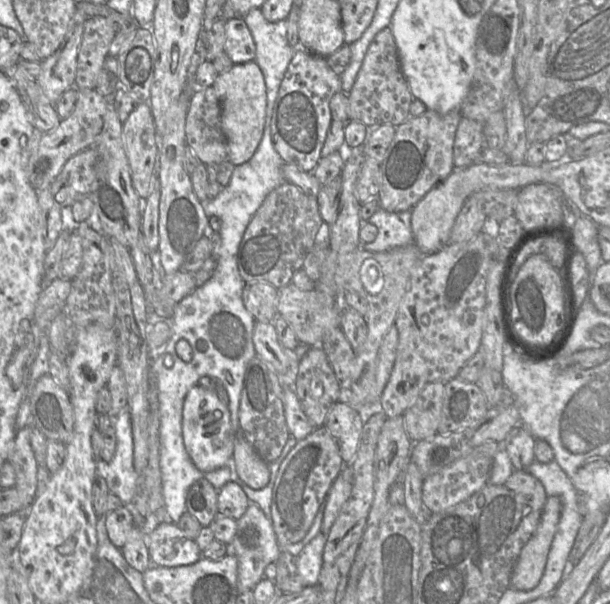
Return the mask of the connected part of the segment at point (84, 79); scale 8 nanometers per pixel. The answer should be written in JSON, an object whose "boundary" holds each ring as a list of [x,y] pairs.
{"boundary":[[[95,16],[87,18],[84,24],[80,46],[75,87],[94,90],[109,48],[118,33],[118,26],[111,20]]]}

